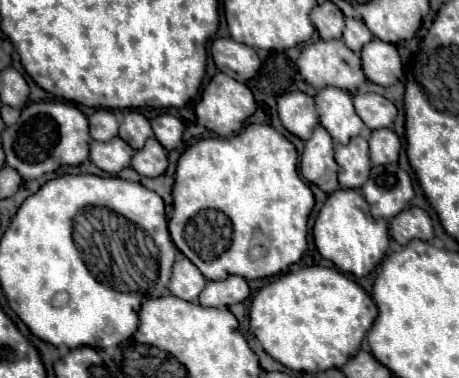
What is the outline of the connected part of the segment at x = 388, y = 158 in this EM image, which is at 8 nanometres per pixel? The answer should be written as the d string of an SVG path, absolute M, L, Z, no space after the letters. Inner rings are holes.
M376 130L370 134L370 160L372 164L392 164L398 162L398 152L400 152L400 140L398 136L388 130Z

